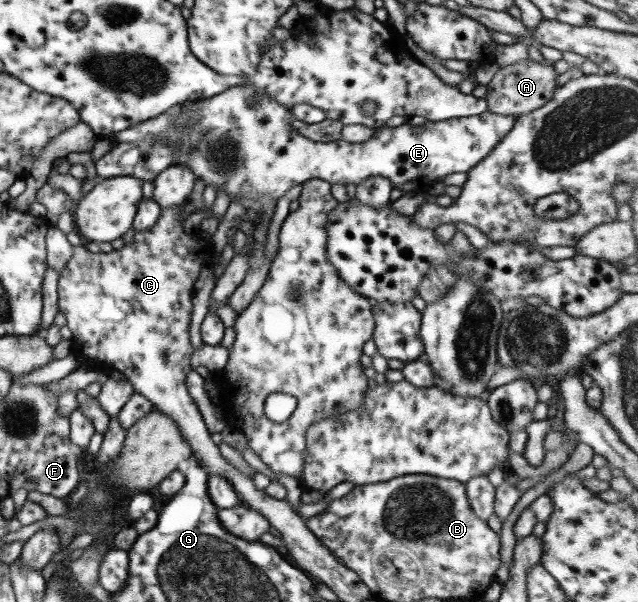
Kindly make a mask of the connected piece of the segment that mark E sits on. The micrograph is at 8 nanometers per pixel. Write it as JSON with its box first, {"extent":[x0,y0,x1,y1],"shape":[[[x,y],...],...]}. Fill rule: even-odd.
{"extent":[107,85,516,210],"shape":[[[249,85],[232,86],[211,98],[190,101],[186,114],[187,131],[182,131],[178,125],[182,122],[182,108],[175,106],[155,118],[134,124],[121,132],[113,132],[107,137],[114,145],[137,142],[149,135],[168,142],[173,146],[175,153],[174,164],[183,164],[191,168],[193,175],[201,178],[206,186],[211,185],[217,190],[223,187],[231,200],[239,200],[245,210],[253,205],[257,196],[269,195],[273,199],[279,199],[293,186],[312,179],[325,180],[331,185],[357,186],[371,176],[383,176],[391,182],[393,189],[397,188],[404,194],[427,193],[431,186],[449,174],[471,172],[472,168],[485,156],[491,154],[493,147],[496,147],[514,127],[516,119],[515,116],[503,116],[488,110],[477,116],[437,122],[427,121],[420,126],[411,125],[407,121],[398,127],[380,127],[374,131],[369,140],[362,143],[350,143],[343,139],[316,143],[305,138],[292,127],[292,122],[296,119],[292,109],[279,104],[265,92],[257,91],[255,87]]]}

